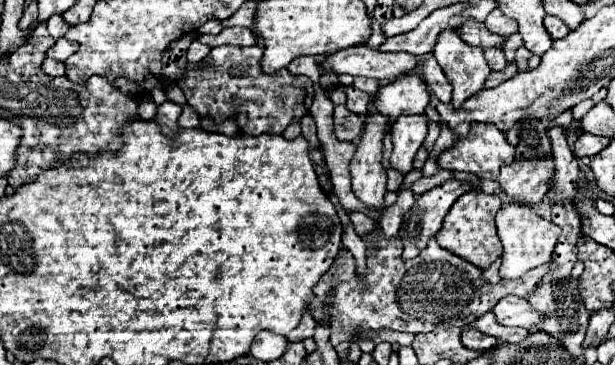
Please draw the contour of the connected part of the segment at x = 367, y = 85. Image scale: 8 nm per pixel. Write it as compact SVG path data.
M366 77L366 79L354 79L354 87L360 89L360 91L364 91L364 93L368 93L368 95L374 95L378 91L380 83L376 79L368 79Z

